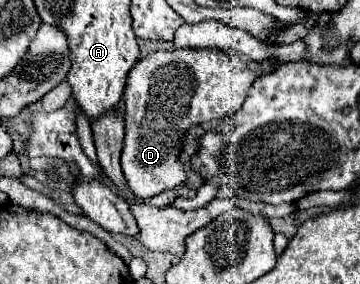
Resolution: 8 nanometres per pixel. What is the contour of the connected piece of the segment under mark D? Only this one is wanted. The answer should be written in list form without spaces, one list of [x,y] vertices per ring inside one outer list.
[[[173,49],[173,51],[155,51],[145,59],[139,59],[129,71],[125,87],[125,147],[121,153],[121,167],[127,179],[131,193],[145,201],[161,191],[183,185],[185,173],[179,163],[181,137],[183,133],[197,123],[221,119],[233,115],[245,101],[245,93],[255,81],[255,73],[237,57],[237,53],[221,49]]]

